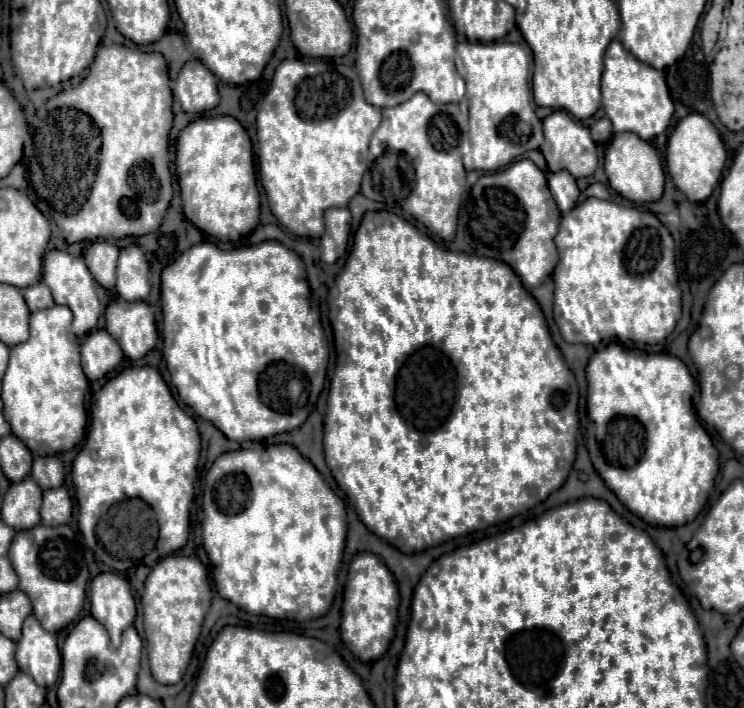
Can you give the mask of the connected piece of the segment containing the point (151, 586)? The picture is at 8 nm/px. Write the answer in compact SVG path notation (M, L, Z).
M167 555L159 559L159 563L155 563L151 573L147 575L141 605L151 673L163 685L179 683L189 665L197 637L201 633L205 613L211 605L207 569L197 557Z

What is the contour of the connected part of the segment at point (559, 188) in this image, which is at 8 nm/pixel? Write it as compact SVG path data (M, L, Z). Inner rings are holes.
M557 171L557 173L549 173L547 181L549 181L551 195L557 201L557 207L561 209L561 213L563 215L569 213L579 199L579 187L573 175L569 171Z

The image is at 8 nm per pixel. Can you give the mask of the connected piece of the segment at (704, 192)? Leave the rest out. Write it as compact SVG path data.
M689 113L677 123L667 141L667 171L675 187L685 193L691 203L705 201L721 179L727 151L715 125L701 113Z

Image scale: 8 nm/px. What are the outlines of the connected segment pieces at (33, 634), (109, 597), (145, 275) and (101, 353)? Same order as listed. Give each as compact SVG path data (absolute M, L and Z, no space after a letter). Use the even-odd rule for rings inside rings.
M29 615L23 623L23 635L17 641L15 661L19 671L29 673L35 683L43 687L51 687L59 679L61 653L57 647L57 637L43 631L33 615Z
M101 573L91 581L91 615L103 623L109 633L111 647L119 647L121 633L133 625L135 599L125 577L117 573Z
M137 245L121 249L117 261L117 293L125 301L143 301L149 291L149 263Z
M95 329L81 345L81 365L89 381L103 379L123 359L123 351L105 329Z

